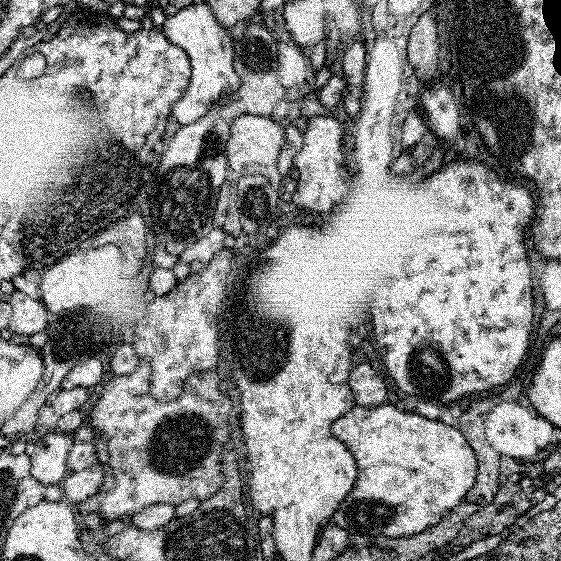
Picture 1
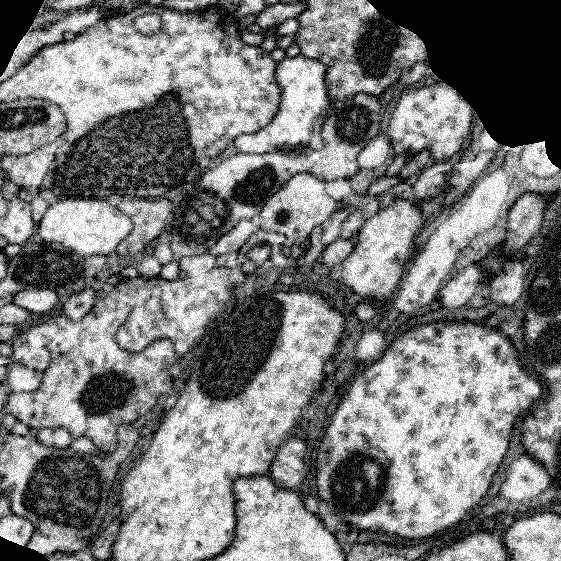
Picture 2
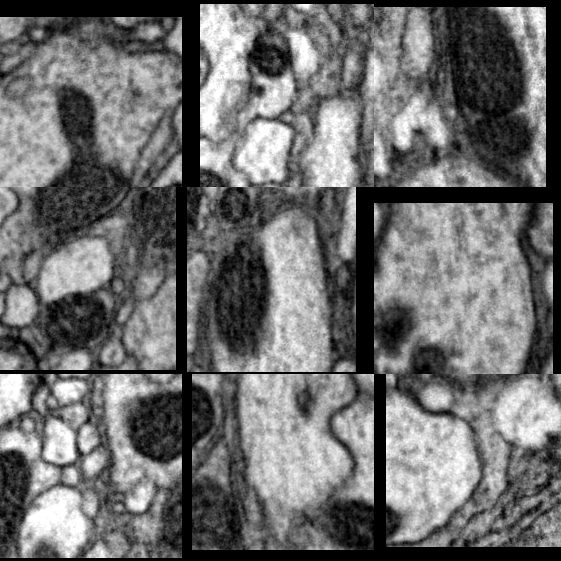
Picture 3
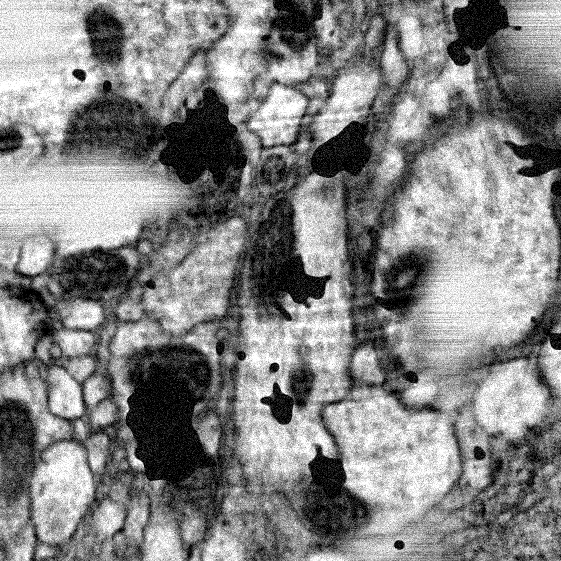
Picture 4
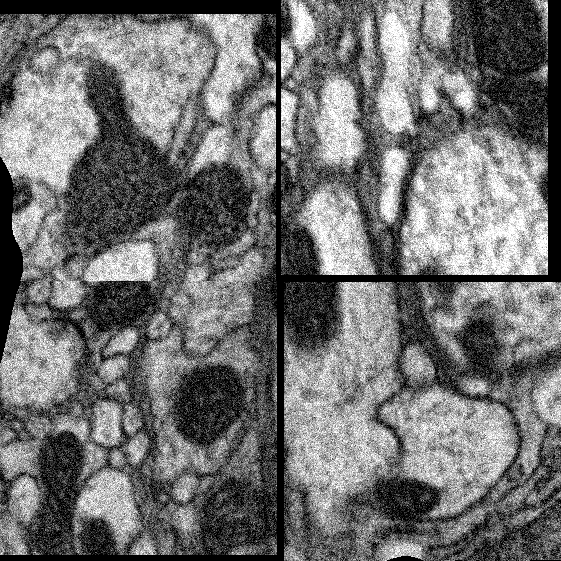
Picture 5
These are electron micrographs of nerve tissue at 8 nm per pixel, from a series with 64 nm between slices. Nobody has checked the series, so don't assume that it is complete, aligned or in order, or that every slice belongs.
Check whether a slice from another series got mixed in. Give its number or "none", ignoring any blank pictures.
none

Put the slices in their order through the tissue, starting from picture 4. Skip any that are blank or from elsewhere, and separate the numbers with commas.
4, 3, 5, 1, 2

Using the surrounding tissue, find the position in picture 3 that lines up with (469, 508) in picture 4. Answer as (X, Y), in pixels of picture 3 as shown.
(489, 511)

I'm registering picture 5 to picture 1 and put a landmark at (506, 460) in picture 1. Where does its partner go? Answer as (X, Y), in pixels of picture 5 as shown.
(550, 435)

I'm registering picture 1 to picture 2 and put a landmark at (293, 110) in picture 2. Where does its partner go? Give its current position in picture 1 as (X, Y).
(199, 65)

